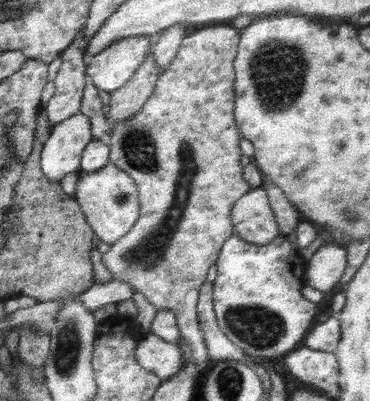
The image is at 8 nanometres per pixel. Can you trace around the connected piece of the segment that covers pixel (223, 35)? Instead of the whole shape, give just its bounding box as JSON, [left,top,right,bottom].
[102,23,252,381]

